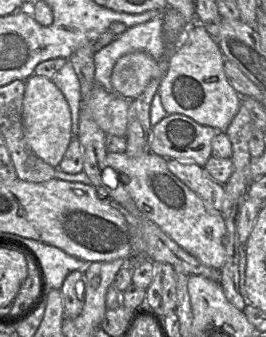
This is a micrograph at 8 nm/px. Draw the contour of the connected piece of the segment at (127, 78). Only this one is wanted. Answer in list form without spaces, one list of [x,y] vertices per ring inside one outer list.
[[[145,52],[122,56],[115,64],[111,77],[112,91],[134,100],[154,78],[163,78],[168,71],[168,60],[156,60]]]

